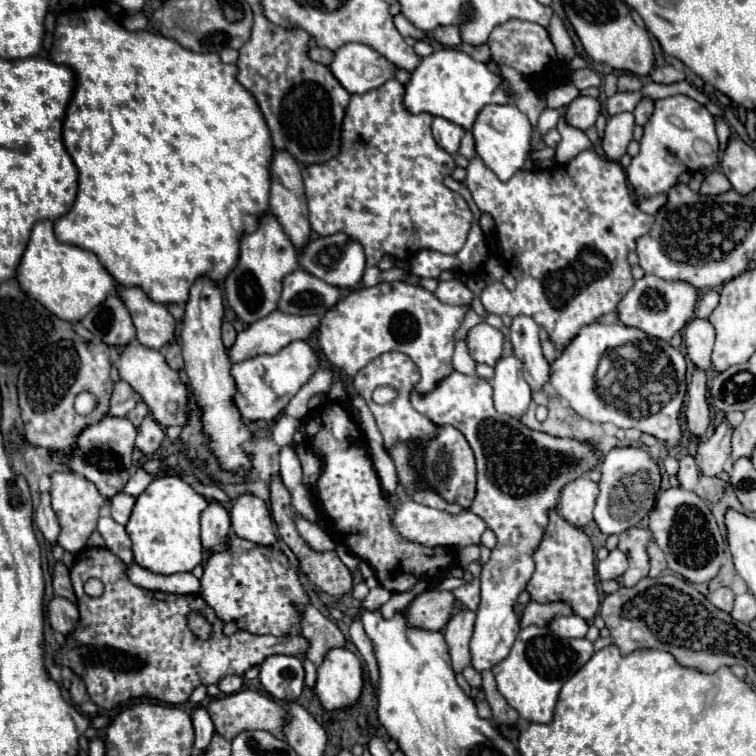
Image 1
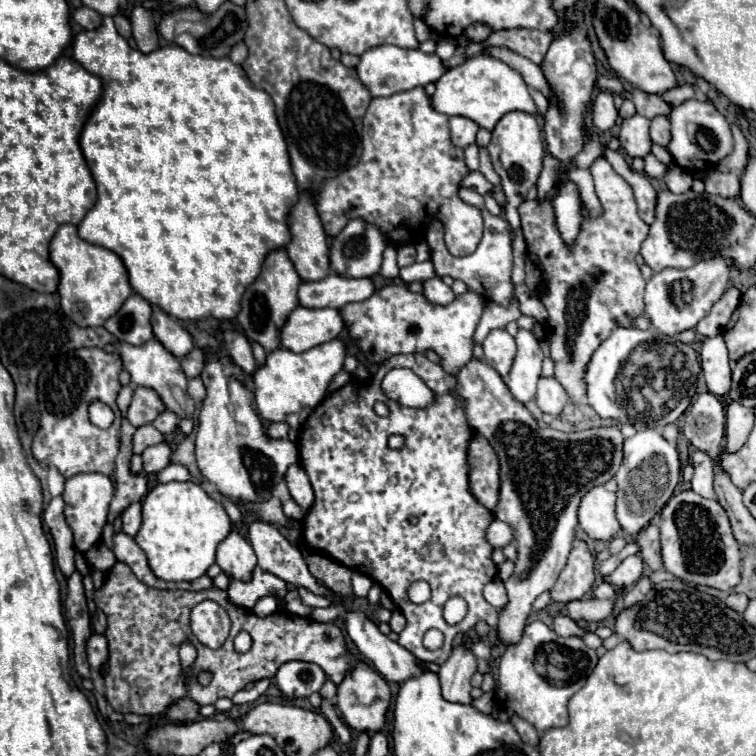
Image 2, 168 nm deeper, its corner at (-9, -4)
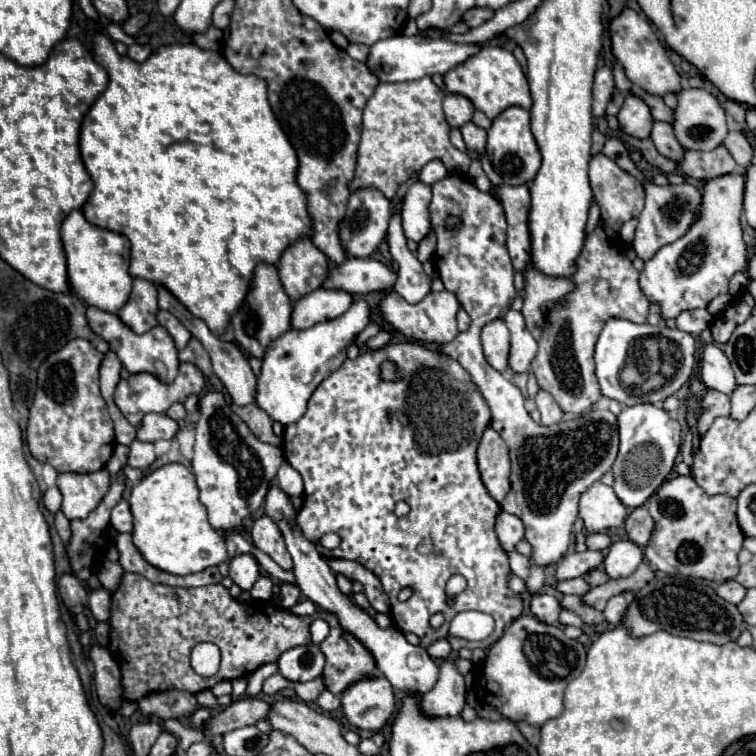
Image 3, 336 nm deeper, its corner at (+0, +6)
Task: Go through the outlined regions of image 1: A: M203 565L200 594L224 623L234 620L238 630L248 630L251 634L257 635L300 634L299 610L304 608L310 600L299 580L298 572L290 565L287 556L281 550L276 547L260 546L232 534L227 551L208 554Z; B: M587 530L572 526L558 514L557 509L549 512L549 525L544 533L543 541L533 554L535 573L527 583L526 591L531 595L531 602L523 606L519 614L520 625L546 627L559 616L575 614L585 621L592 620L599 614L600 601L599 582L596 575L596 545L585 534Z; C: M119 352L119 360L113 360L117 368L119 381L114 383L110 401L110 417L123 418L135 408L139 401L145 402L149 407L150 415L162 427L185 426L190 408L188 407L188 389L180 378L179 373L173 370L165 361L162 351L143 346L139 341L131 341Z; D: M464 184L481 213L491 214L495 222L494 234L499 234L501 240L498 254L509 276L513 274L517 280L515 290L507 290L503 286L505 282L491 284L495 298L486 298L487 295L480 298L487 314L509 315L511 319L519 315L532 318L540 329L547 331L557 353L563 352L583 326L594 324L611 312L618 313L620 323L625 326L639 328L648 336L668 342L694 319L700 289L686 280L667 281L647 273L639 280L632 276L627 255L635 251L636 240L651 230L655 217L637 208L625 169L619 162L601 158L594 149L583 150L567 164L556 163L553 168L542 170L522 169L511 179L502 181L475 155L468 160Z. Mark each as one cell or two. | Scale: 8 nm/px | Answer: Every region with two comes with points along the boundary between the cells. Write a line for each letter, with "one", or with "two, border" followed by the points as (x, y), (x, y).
A: one
B: two, border (531, 601), (566, 601), (574, 613)
C: two, border (119, 379), (123, 379), (141, 399)
D: two, border (634, 280), (632, 286), (618, 302), (616, 311)

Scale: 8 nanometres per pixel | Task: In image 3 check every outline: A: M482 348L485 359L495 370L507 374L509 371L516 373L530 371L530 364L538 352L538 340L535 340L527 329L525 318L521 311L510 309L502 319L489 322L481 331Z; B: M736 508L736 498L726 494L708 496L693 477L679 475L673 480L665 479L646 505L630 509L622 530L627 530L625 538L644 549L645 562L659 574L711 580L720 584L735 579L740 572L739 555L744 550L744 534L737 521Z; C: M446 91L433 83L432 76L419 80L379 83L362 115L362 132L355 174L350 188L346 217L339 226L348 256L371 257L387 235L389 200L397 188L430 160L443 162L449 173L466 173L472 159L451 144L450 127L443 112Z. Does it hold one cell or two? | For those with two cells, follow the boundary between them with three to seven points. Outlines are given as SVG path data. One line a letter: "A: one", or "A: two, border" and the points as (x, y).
A: two, border (502, 319), (509, 333), (507, 367), (509, 370)
B: two, border (646, 505), (645, 507), (654, 523), (650, 537), (643, 548)
C: two, border (352, 190), (357, 187), (373, 185), (389, 199)

